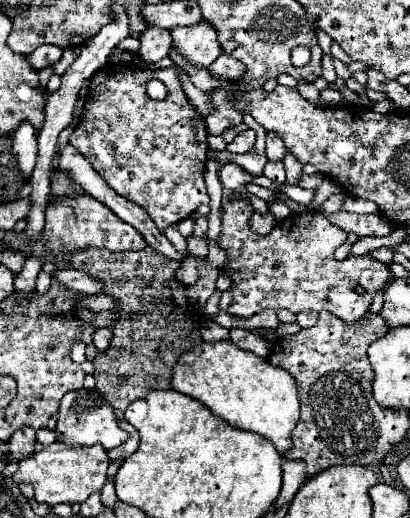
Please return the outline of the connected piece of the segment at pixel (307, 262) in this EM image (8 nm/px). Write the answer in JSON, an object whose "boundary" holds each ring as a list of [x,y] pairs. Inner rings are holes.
{"boundary":[[[249,200],[227,202],[220,214],[222,229],[217,244],[227,254],[227,266],[223,272],[231,278],[233,302],[227,308],[231,316],[249,318],[265,308],[287,308],[293,314],[303,310],[329,310],[343,322],[355,322],[367,314],[377,292],[375,288],[383,286],[392,276],[387,264],[369,254],[349,254],[343,262],[337,262],[333,252],[345,242],[347,233],[331,224],[319,210],[293,212],[283,220],[283,224],[275,224],[267,236],[259,236],[251,230],[249,220],[253,204]],[[357,284],[367,290],[363,296],[359,296],[355,288],[349,288]]]}

